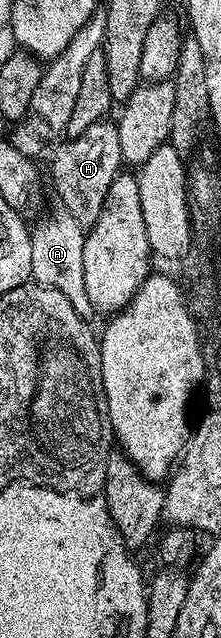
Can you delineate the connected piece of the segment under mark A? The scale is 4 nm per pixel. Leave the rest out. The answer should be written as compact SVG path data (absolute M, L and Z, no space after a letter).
M57 208L51 218L45 219L38 228L32 229L31 278L45 287L57 288L67 296L78 315L90 319L94 315L85 291L84 240L85 228L77 224L68 210Z

